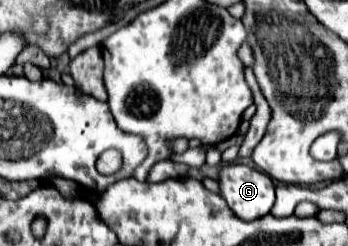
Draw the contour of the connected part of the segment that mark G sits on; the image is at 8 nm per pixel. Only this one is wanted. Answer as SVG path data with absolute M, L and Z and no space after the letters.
M227 164L219 176L221 196L243 220L255 220L271 212L275 184L269 176L245 164Z

